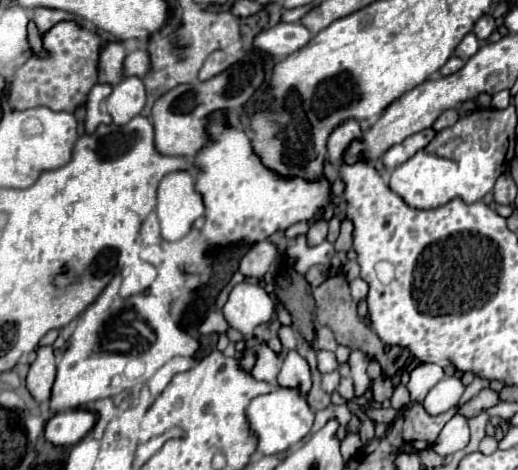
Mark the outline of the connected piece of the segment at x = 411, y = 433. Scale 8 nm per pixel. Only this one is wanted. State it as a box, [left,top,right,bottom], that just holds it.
[402,404,458,444]

